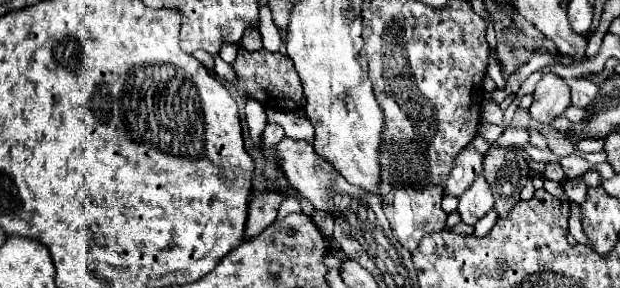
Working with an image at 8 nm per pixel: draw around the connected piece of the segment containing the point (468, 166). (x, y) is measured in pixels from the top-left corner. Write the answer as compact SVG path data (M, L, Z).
M468 145L466 149L462 149L458 153L454 165L452 165L448 181L444 185L444 193L460 197L472 185L472 181L480 175L480 171L482 171L482 159L484 157L472 145Z

